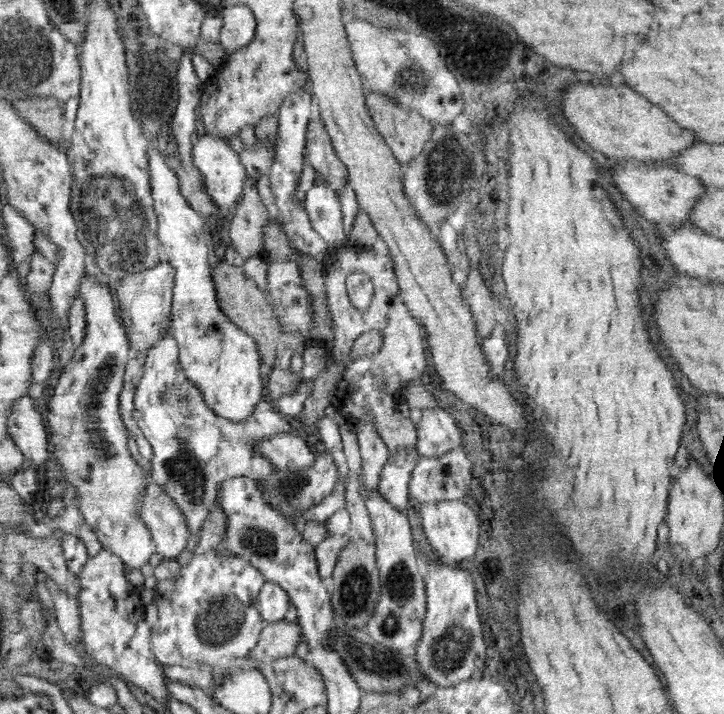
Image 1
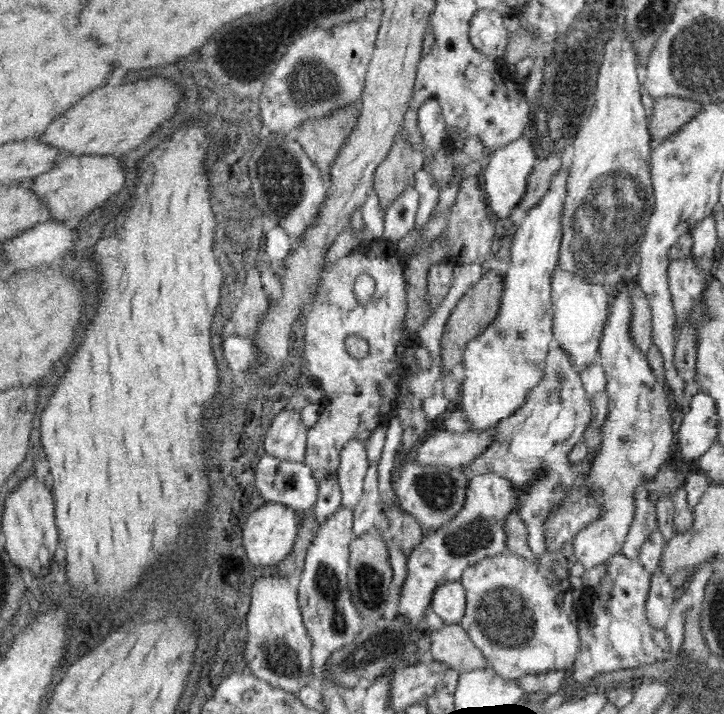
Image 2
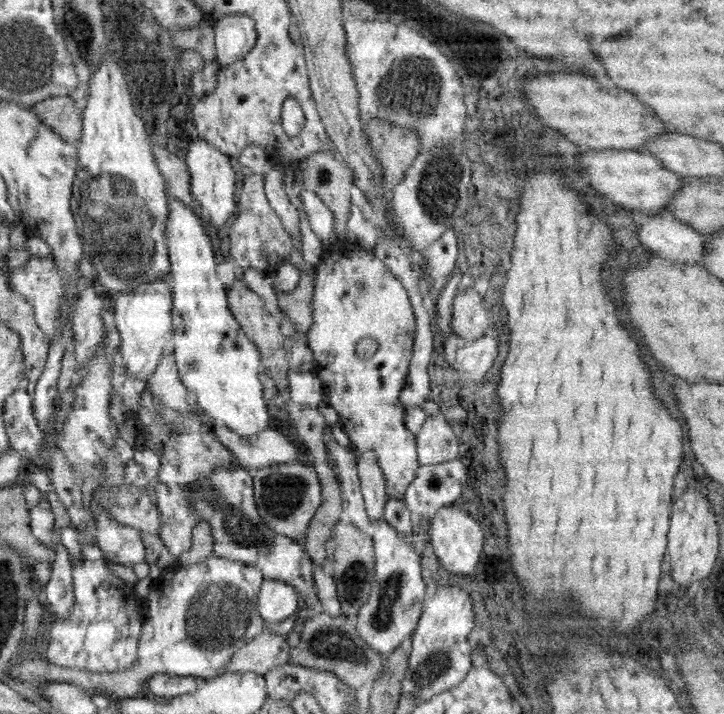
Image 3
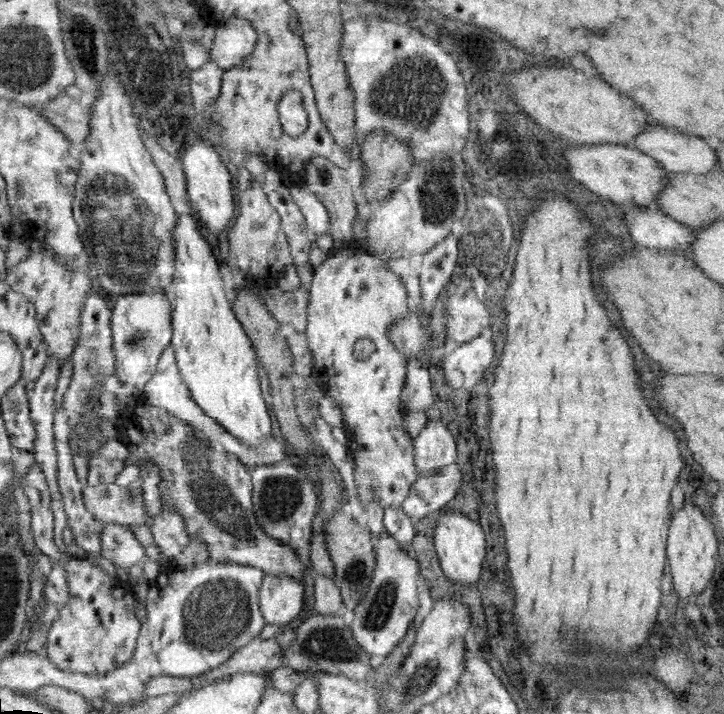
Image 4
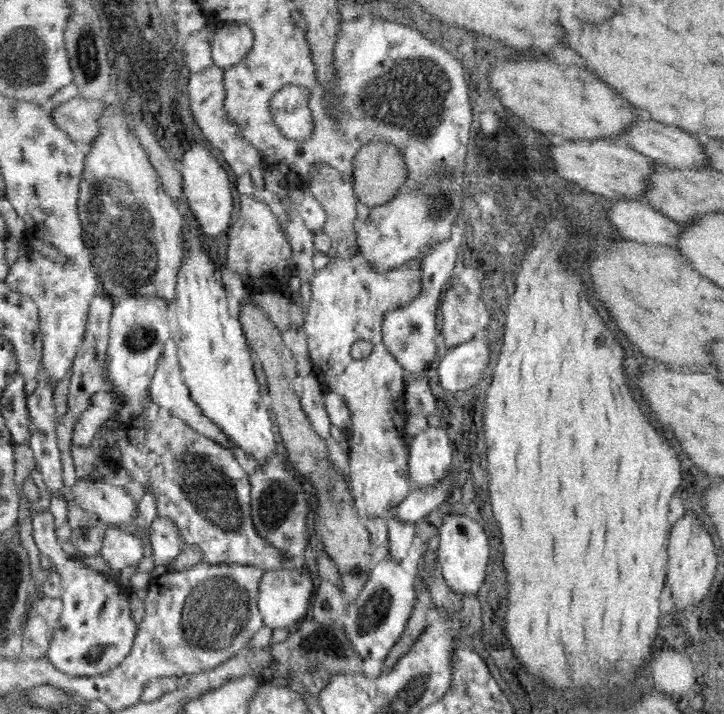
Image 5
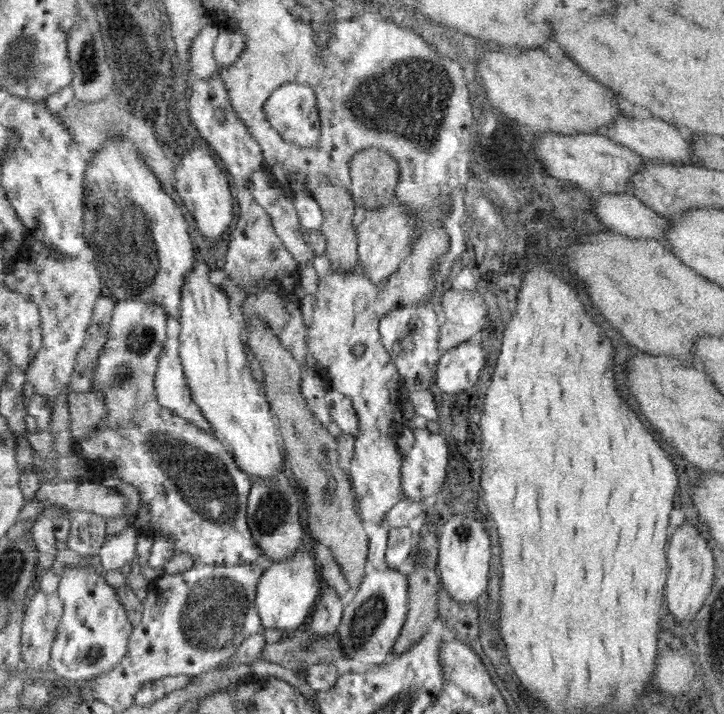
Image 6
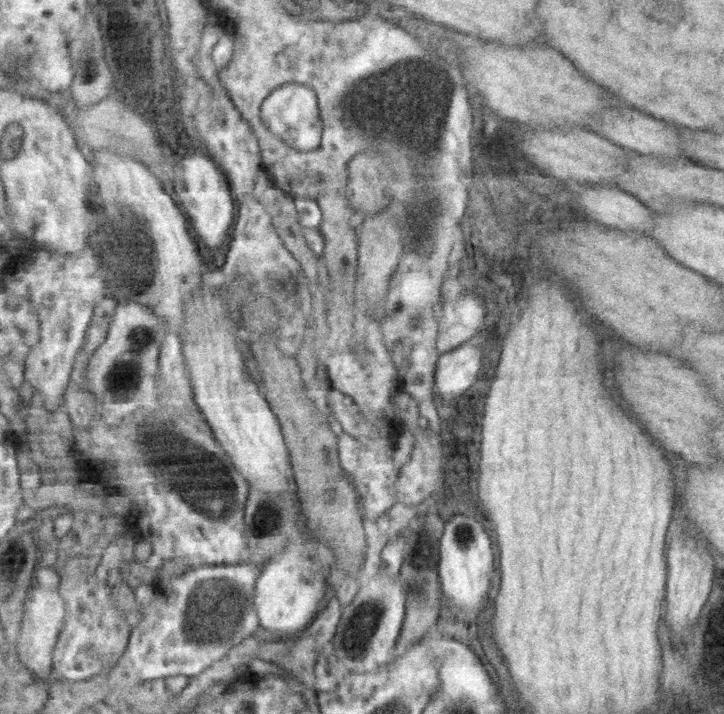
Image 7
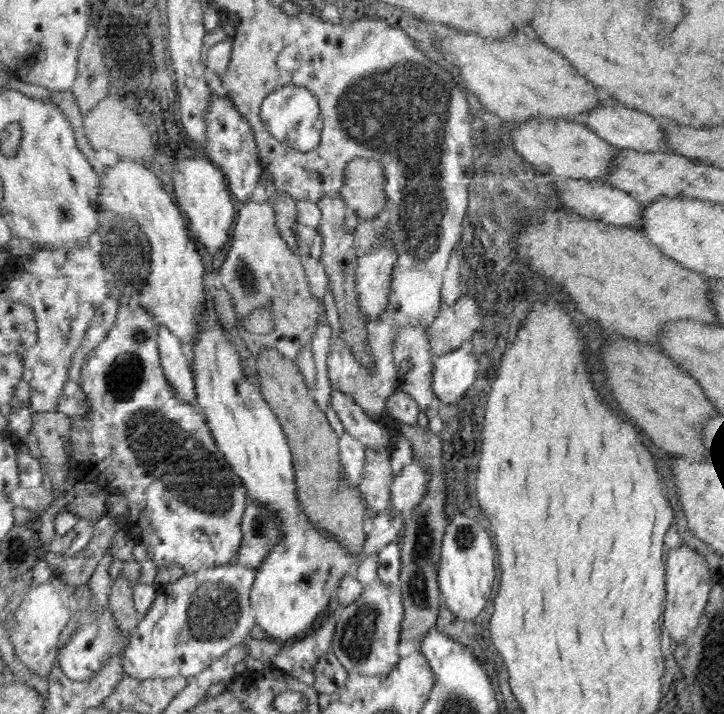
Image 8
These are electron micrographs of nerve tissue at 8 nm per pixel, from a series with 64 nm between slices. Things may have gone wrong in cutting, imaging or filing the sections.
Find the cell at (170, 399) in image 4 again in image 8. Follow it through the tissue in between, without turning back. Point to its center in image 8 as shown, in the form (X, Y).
(176, 366)

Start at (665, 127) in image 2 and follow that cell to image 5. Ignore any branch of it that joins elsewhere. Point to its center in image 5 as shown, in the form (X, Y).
(80, 117)

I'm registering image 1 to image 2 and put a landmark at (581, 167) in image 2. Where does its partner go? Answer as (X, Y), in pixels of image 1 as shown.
(142, 167)

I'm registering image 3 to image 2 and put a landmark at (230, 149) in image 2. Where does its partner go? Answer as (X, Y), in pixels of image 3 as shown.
(493, 149)

